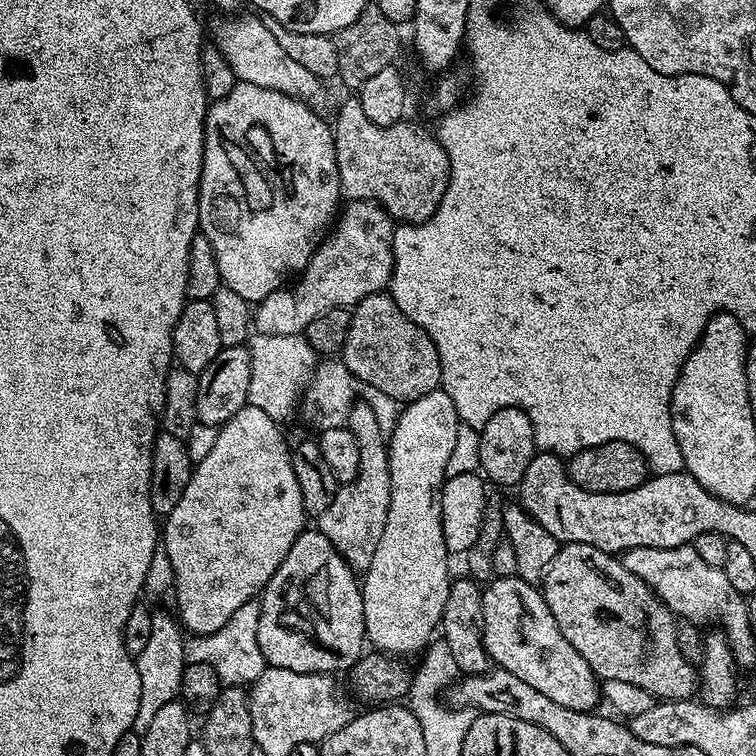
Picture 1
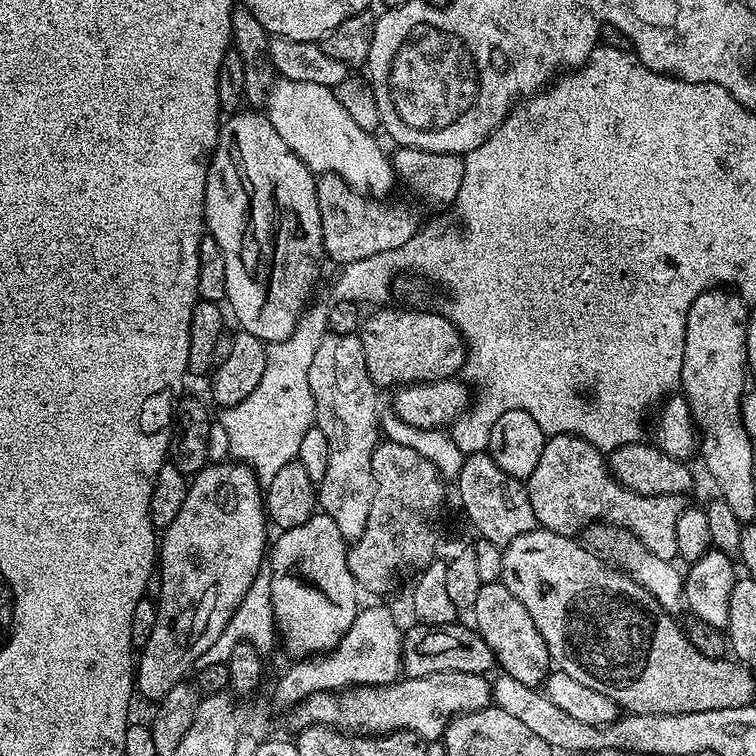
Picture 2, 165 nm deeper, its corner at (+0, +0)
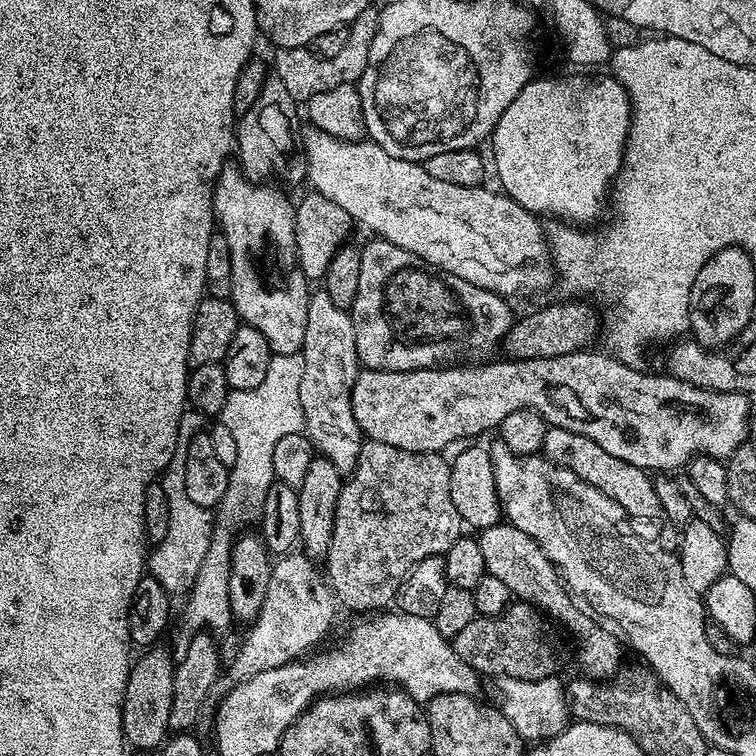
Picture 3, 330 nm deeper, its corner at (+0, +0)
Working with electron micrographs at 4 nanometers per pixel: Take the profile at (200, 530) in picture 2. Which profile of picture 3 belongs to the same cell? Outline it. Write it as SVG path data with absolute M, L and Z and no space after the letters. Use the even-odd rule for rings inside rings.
M148 650L140 661L133 663L128 669L124 681L124 739L136 748L159 749L165 743L170 729L170 702L174 694L174 661L167 651Z

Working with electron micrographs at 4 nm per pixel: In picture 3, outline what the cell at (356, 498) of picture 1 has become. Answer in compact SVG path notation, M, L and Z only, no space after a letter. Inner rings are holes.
M322 290L313 291L308 298L306 338L302 355L304 369L300 387L300 405L304 411L306 435L319 455L334 462L334 466L341 474L350 474L356 468L362 443L362 433L352 409L352 387L356 381L356 373L361 371L362 365L354 346L354 326L351 315L345 309L334 306L334 302L330 302L330 294L326 294Z

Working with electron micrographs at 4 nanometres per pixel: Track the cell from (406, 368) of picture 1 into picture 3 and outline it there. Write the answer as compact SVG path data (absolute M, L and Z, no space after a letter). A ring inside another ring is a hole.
M564 298L561 301L561 304L548 304L521 320L519 317L504 336L503 355L509 360L554 358L595 345L592 343L598 340L602 332L602 320L597 309L580 298Z

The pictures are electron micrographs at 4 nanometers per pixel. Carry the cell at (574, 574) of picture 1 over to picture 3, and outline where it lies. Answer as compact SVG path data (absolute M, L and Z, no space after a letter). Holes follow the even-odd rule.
M501 522L489 528L479 529L478 541L485 559L485 573L494 575L503 582L506 590L510 590L517 601L533 604L545 616L555 621L565 633L568 631L572 635L572 640L576 643L576 660L580 663L581 670L584 671L581 673L587 679L610 680L617 672L621 671L621 637L615 631L605 627L603 623L593 619L577 603L564 581L561 580L559 572L550 562L550 558L546 558L546 554L542 554L538 542L534 542L534 538L530 538L528 534L522 534L522 530L518 530L518 526Z

